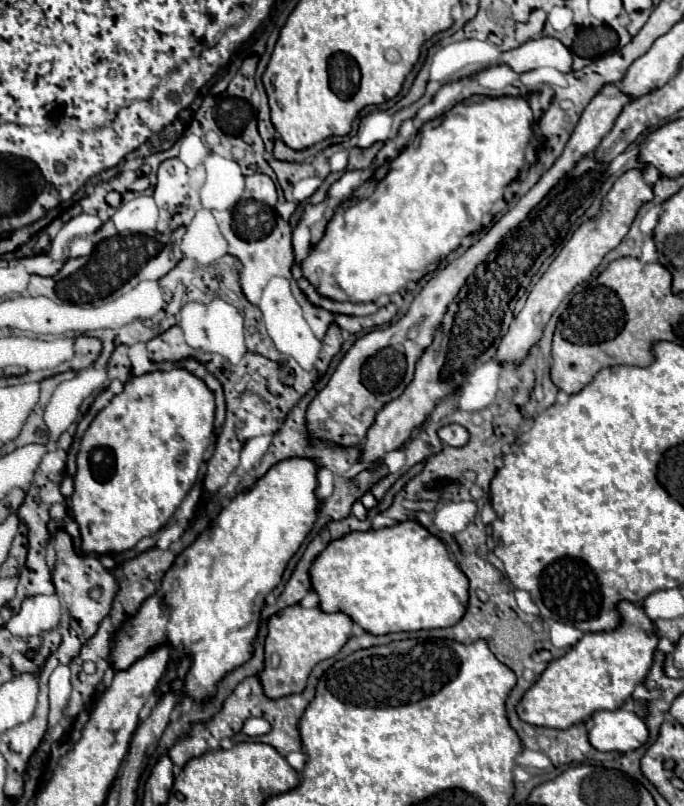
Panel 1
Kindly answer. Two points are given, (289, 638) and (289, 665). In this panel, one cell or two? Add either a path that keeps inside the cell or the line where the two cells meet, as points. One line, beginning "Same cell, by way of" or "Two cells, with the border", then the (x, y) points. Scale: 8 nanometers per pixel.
Same cell, by way of (290, 652)

